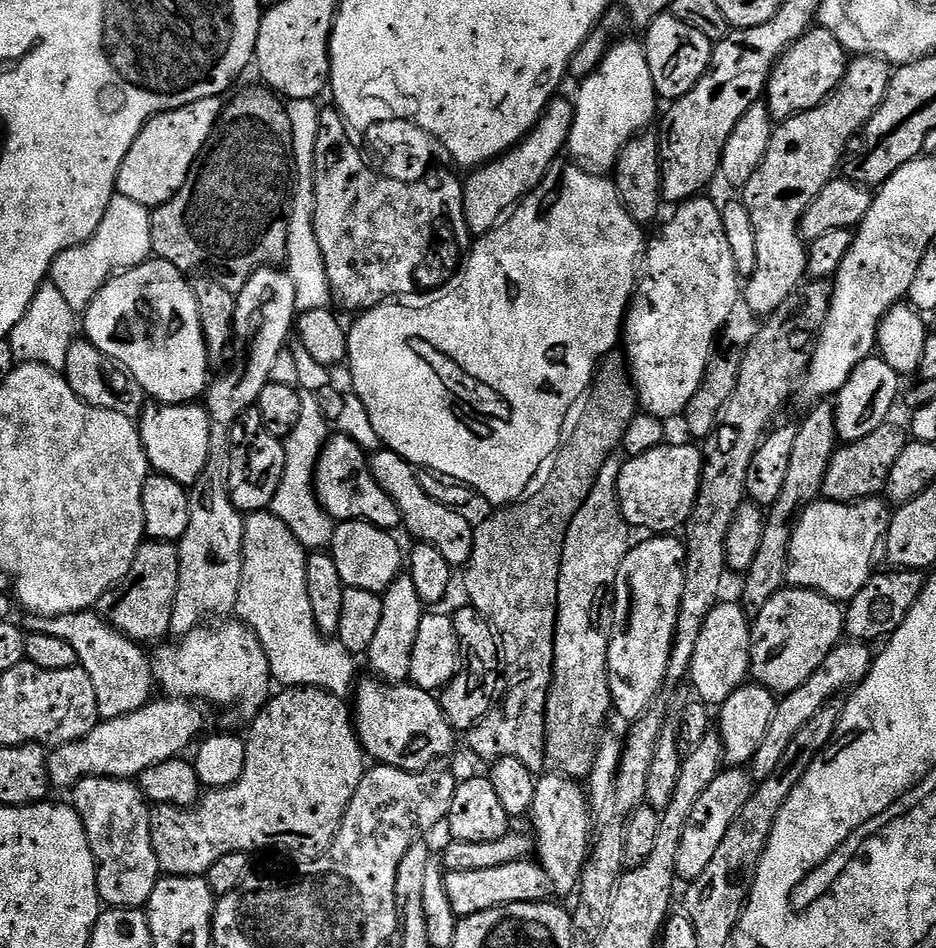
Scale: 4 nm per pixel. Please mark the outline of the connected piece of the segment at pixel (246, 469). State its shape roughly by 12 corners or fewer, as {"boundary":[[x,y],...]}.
{"boundary":[[256,407],[232,431],[228,493],[242,514],[271,509],[286,450]]}

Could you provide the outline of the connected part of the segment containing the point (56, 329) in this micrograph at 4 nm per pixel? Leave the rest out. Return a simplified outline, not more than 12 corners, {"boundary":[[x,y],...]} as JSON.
{"boundary":[[40,285],[8,345],[22,364],[63,373],[78,313]]}

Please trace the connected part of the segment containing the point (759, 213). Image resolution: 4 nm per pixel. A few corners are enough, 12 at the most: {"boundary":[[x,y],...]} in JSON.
{"boundary":[[849,59],[824,103],[773,131],[742,189],[772,316],[805,283],[800,219],[882,106],[893,69]]}

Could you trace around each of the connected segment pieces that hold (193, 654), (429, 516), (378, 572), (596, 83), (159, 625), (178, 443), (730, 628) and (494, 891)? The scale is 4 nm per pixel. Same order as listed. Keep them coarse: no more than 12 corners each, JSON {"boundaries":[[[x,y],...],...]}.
{"boundaries":[[[243,622],[157,647],[163,695],[241,708],[269,699],[266,650]],[[386,447],[371,453],[378,486],[403,527],[467,565],[476,537],[463,511],[422,490],[417,469]],[[365,520],[337,523],[330,554],[345,588],[387,592],[400,544]],[[615,41],[574,95],[567,155],[615,169],[656,116],[643,43]],[[175,543],[141,544],[101,618],[141,646],[170,633]],[[149,403],[138,417],[153,473],[185,486],[210,458],[199,403]],[[721,602],[702,622],[690,685],[719,706],[749,679],[752,624]],[[535,859],[445,875],[457,918],[550,896]]]}

